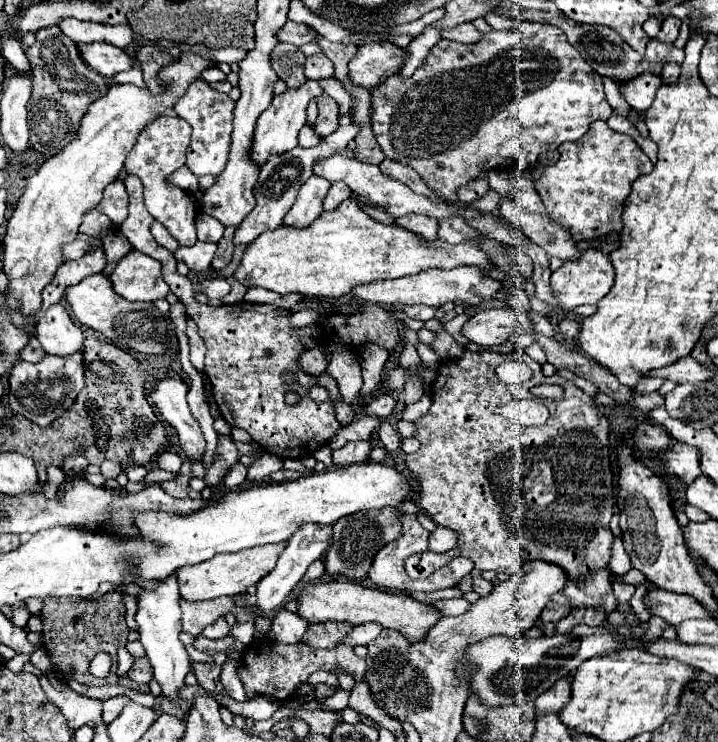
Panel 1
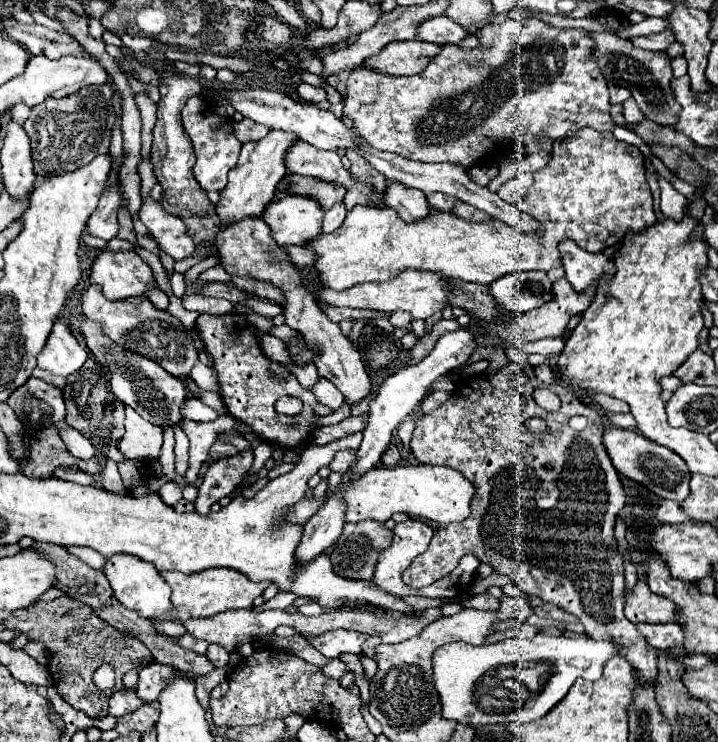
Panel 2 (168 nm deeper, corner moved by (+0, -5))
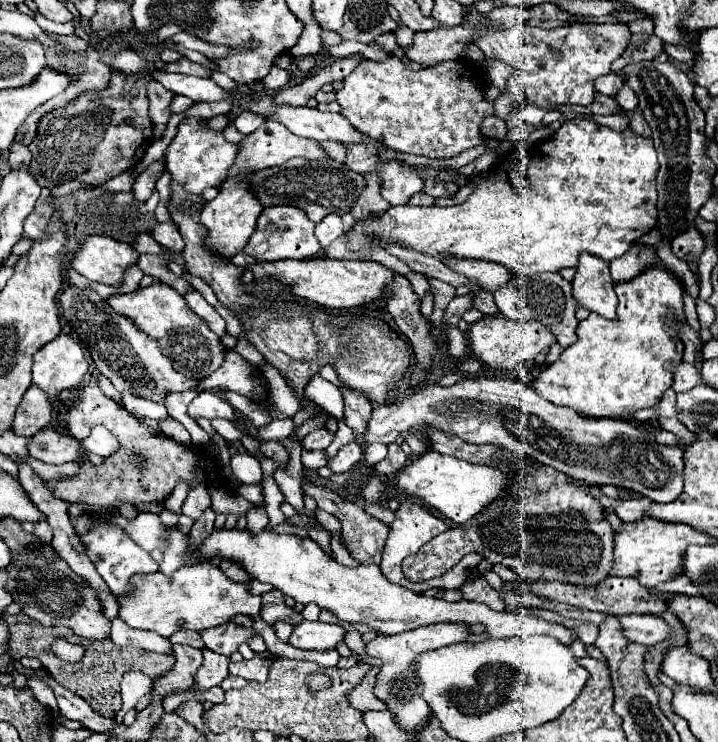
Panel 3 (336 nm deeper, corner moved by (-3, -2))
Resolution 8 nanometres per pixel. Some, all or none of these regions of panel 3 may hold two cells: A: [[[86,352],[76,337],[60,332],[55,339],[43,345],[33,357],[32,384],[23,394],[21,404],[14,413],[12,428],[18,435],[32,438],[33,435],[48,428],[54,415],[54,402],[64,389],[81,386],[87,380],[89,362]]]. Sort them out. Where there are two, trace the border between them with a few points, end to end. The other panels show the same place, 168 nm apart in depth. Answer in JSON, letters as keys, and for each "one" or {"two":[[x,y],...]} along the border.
{"A":{"two":[[32,384],[36,384],[46,394],[52,405]]}}

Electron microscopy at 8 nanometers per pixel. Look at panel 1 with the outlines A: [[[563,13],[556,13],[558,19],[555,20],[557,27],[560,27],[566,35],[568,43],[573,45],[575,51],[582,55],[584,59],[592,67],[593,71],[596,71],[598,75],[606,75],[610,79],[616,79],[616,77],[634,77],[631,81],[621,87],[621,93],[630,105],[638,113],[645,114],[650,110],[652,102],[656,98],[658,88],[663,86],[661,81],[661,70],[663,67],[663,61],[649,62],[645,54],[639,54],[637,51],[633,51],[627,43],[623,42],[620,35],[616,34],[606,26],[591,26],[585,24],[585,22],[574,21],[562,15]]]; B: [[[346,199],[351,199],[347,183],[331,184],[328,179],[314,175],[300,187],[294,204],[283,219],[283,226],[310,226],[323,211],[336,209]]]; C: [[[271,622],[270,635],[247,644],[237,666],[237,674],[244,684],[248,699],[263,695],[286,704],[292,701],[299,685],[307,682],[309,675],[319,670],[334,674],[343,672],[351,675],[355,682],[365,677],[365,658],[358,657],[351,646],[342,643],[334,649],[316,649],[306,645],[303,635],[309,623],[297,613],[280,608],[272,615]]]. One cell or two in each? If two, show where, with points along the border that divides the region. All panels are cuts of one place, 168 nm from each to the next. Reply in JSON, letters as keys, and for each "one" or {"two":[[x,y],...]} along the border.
{"A":{"two":[[659,75],[649,69],[634,77]]},"B":{"two":[[331,184],[322,200],[323,210]]},"C":{"two":[[268,636],[278,642],[302,642]]}}

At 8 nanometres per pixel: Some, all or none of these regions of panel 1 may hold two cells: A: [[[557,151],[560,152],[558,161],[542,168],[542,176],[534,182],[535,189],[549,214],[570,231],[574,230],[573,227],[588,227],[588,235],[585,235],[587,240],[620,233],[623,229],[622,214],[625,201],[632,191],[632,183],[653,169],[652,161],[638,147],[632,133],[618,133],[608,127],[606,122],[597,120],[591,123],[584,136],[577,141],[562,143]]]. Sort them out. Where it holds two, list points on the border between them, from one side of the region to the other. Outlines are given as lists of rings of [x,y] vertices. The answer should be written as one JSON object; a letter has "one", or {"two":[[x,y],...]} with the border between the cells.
{"A":"one"}

